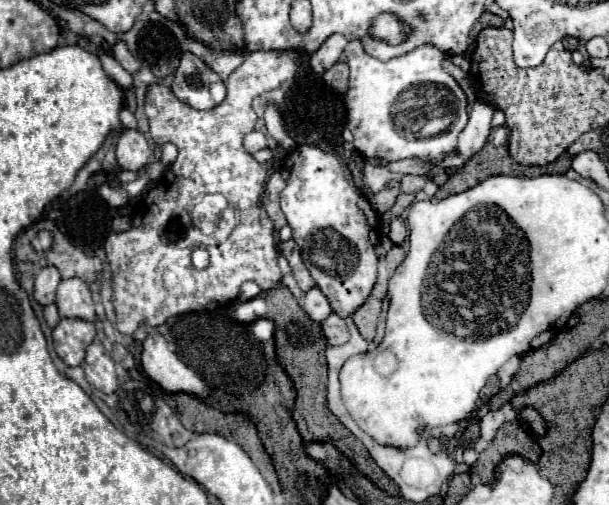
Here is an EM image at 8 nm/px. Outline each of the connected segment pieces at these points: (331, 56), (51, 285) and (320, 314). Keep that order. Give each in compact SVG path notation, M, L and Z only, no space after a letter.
M332 34L332 36L310 56L310 66L312 66L312 70L314 70L316 74L322 74L322 72L326 72L330 66L334 66L334 64L340 60L346 44L348 44L348 40L346 40L344 36Z
M54 266L42 268L40 274L36 276L36 282L34 282L34 298L42 306L52 304L54 302L54 296L56 296L58 284L60 284L60 272Z
M312 288L306 292L304 296L304 312L314 320L314 322L322 322L332 314L332 306L328 302L328 298L322 294L320 288Z

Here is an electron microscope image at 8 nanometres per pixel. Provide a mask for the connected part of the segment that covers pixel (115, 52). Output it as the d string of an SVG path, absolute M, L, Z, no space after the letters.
M118 40L114 46L112 46L112 56L128 70L128 72L136 72L142 64L128 52L128 46L124 40Z

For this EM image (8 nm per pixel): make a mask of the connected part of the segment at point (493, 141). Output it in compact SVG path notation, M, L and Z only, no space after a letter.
M494 128L492 134L490 134L490 142L486 142L486 146L476 154L472 156L472 160L468 160L468 164L460 166L454 176L442 184L434 196L434 200L442 200L442 198L448 198L452 194L458 194L458 192L464 192L472 186L476 186L478 182L494 176L494 174L514 174L514 176L540 176L540 174L550 174L550 172L558 172L558 174L564 174L568 168L570 168L570 162L572 162L572 156L568 156L568 152L564 152L560 158L556 158L552 164L544 164L544 166L520 166L518 162L514 162L508 154L508 130L504 128Z

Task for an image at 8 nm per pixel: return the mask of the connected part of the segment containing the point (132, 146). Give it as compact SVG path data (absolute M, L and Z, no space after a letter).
M124 128L120 132L118 144L116 144L116 158L122 170L134 170L134 172L142 170L148 164L150 154L152 150L148 146L148 140L140 130Z

